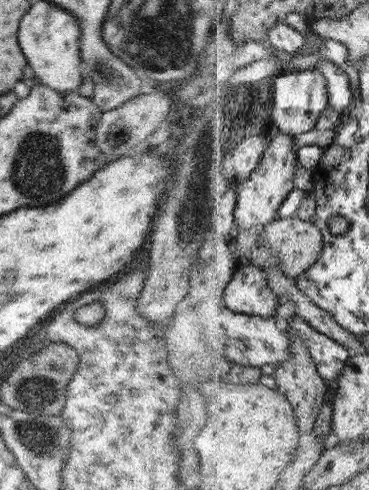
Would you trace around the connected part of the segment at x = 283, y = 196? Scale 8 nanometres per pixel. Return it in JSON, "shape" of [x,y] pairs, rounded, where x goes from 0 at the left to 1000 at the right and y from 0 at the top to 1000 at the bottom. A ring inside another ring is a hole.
{"shape":[[[729,271],[732,296],[718,310],[707,337],[678,367],[648,380],[648,412],[640,424],[642,476],[675,471],[699,461],[729,461],[756,443],[764,418],[802,386],[797,363],[808,343],[808,314],[799,308],[802,278],[767,271]]]}

